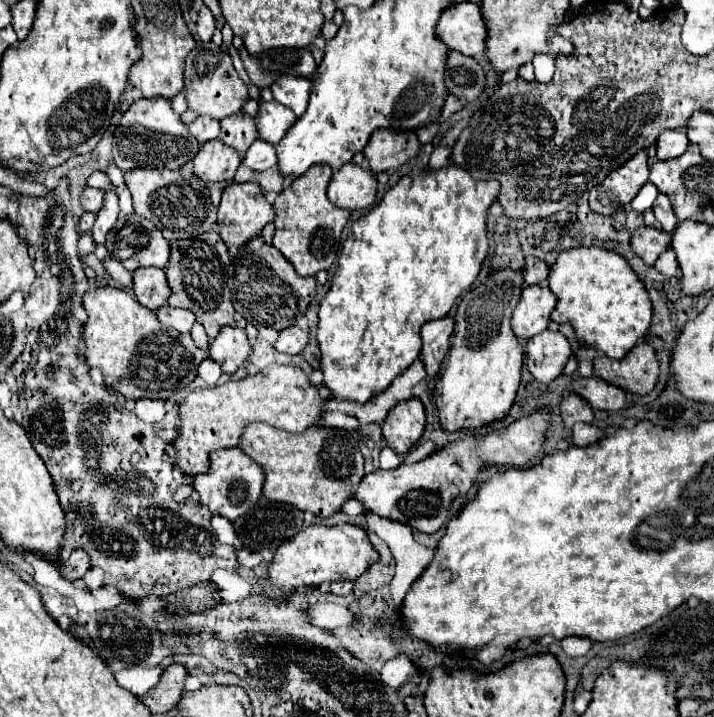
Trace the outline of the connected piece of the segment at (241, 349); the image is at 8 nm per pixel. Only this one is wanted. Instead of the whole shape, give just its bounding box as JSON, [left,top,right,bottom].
[209,326,251,374]

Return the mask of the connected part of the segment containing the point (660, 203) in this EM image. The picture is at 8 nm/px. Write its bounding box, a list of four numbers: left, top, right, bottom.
[653,194,677,232]

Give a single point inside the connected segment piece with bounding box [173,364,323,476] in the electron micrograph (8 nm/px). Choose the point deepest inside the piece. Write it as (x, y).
(211, 418)

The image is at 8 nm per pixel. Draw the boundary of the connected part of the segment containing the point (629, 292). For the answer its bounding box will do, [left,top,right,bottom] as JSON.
[547,246,653,360]

